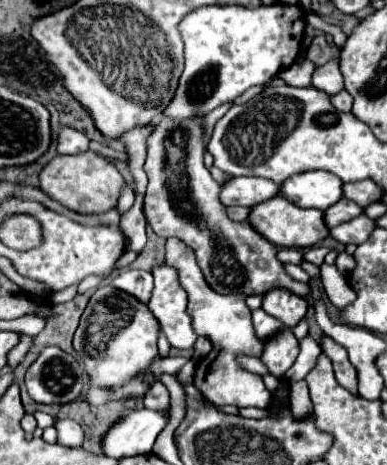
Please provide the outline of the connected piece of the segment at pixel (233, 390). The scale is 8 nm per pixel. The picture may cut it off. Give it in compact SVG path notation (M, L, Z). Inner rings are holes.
M169 238L167 240L167 266L175 268L179 274L179 284L187 292L187 312L193 320L193 332L197 336L205 336L211 340L213 348L211 352L197 364L193 382L197 388L205 394L209 402L215 406L227 406L235 404L239 408L245 406L255 406L255 408L269 408L271 404L271 392L265 388L263 378L257 374L251 374L245 370L237 358L239 356L255 356L259 358L263 352L263 344L259 342L253 324L251 324L251 310L245 304L245 294L217 294L211 290L197 266L193 250L185 244L179 242L179 238Z

